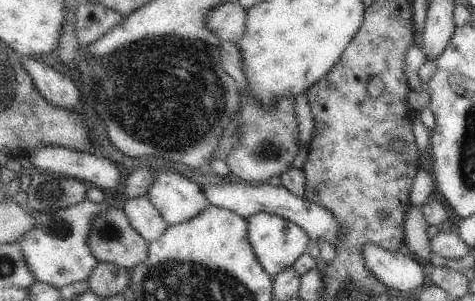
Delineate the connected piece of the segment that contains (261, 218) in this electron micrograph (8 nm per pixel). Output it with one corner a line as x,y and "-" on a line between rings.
260,212
246,219
248,241
263,270
275,278
281,271
292,267
295,261
312,246
309,235
297,223
282,216

